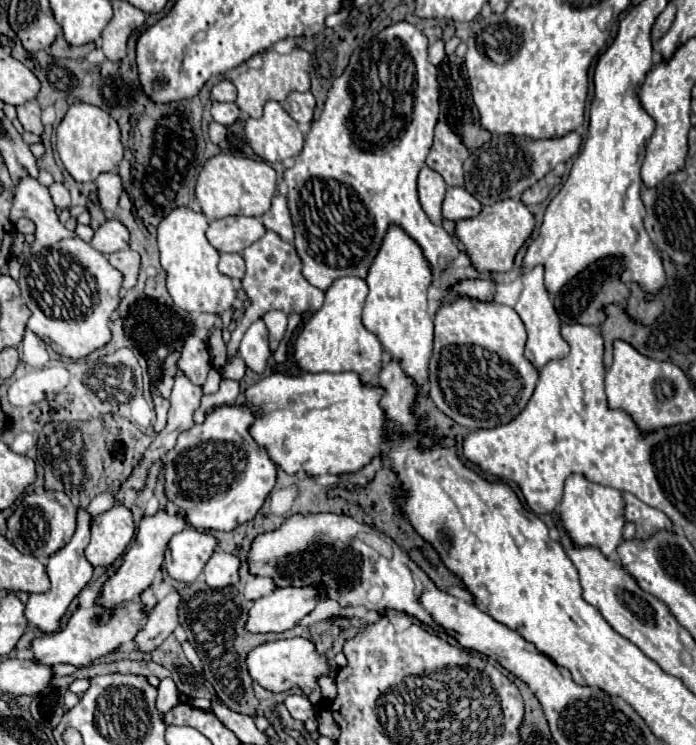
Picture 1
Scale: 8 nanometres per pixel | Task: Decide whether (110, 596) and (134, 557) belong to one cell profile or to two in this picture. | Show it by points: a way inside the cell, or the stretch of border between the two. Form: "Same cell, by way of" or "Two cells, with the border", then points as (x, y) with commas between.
Same cell, by way of (112, 597)

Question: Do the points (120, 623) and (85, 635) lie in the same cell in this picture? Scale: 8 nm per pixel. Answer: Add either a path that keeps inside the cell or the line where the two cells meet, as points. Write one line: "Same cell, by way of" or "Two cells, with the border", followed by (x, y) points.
Same cell, by way of (107, 639)

